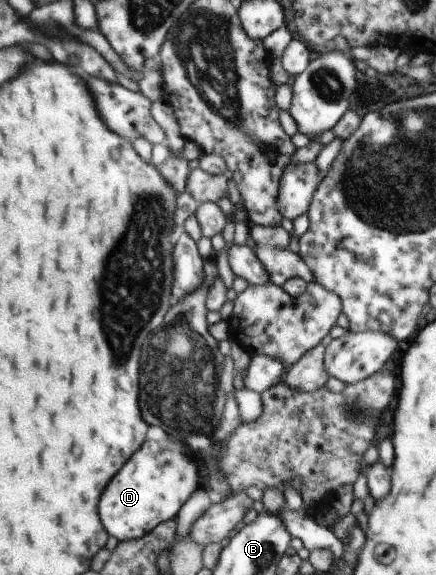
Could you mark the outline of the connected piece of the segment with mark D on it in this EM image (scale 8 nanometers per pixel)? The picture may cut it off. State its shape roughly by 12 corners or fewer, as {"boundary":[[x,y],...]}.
{"boundary":[[166,430],[143,443],[101,495],[118,541],[176,521],[205,461]]}

